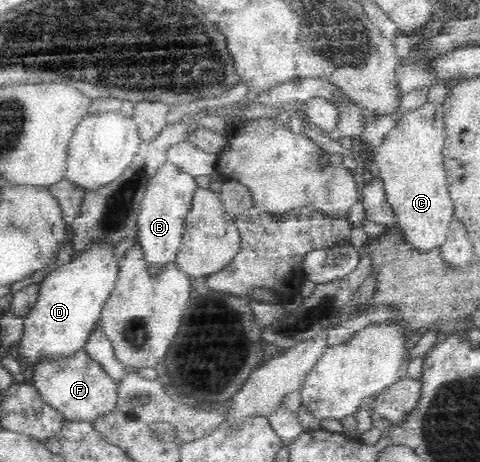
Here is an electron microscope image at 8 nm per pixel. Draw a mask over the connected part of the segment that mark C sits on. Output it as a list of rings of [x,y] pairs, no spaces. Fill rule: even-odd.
[[[426,97],[424,103],[408,109],[396,120],[375,155],[378,177],[383,181],[387,202],[396,212],[396,221],[400,222],[408,242],[422,250],[443,245],[453,214],[442,159],[445,129],[443,102]]]

